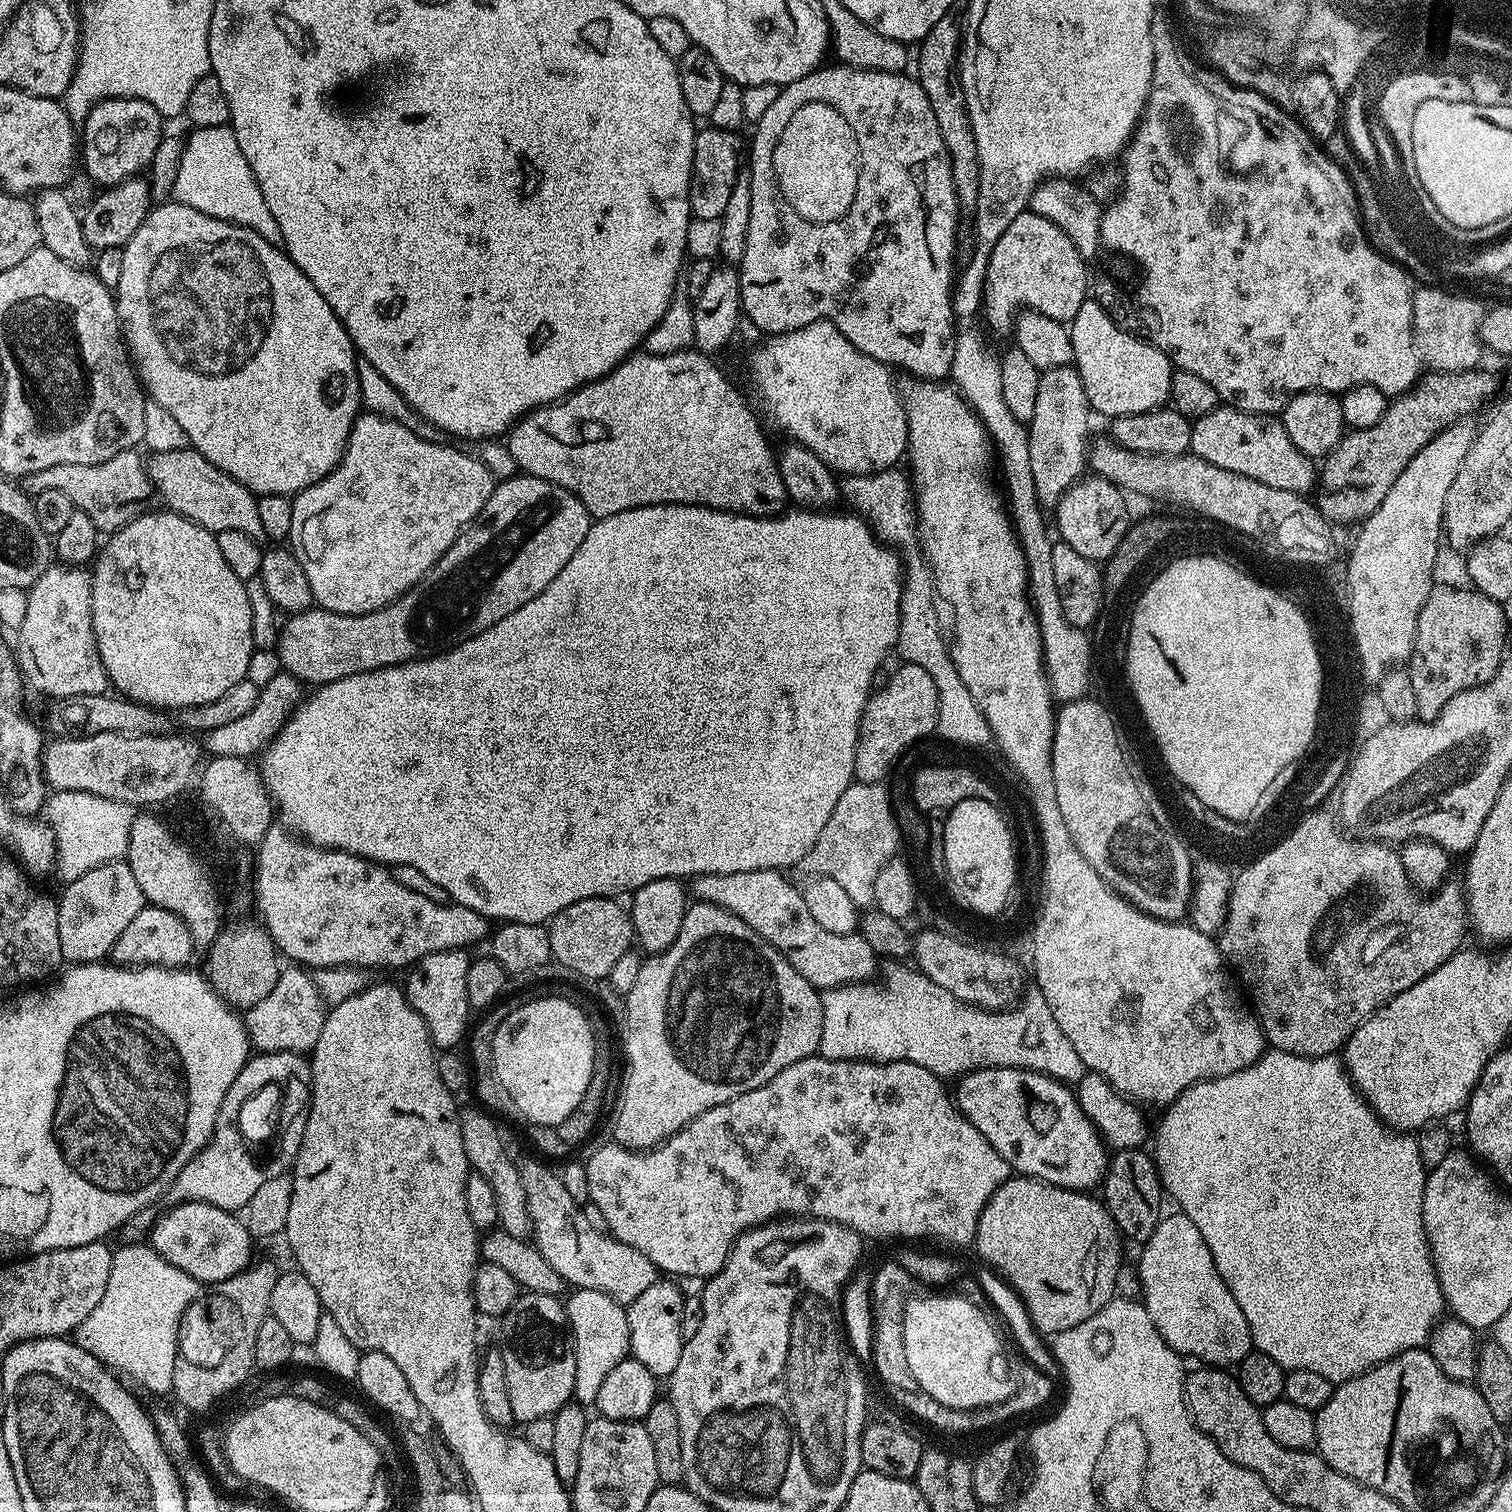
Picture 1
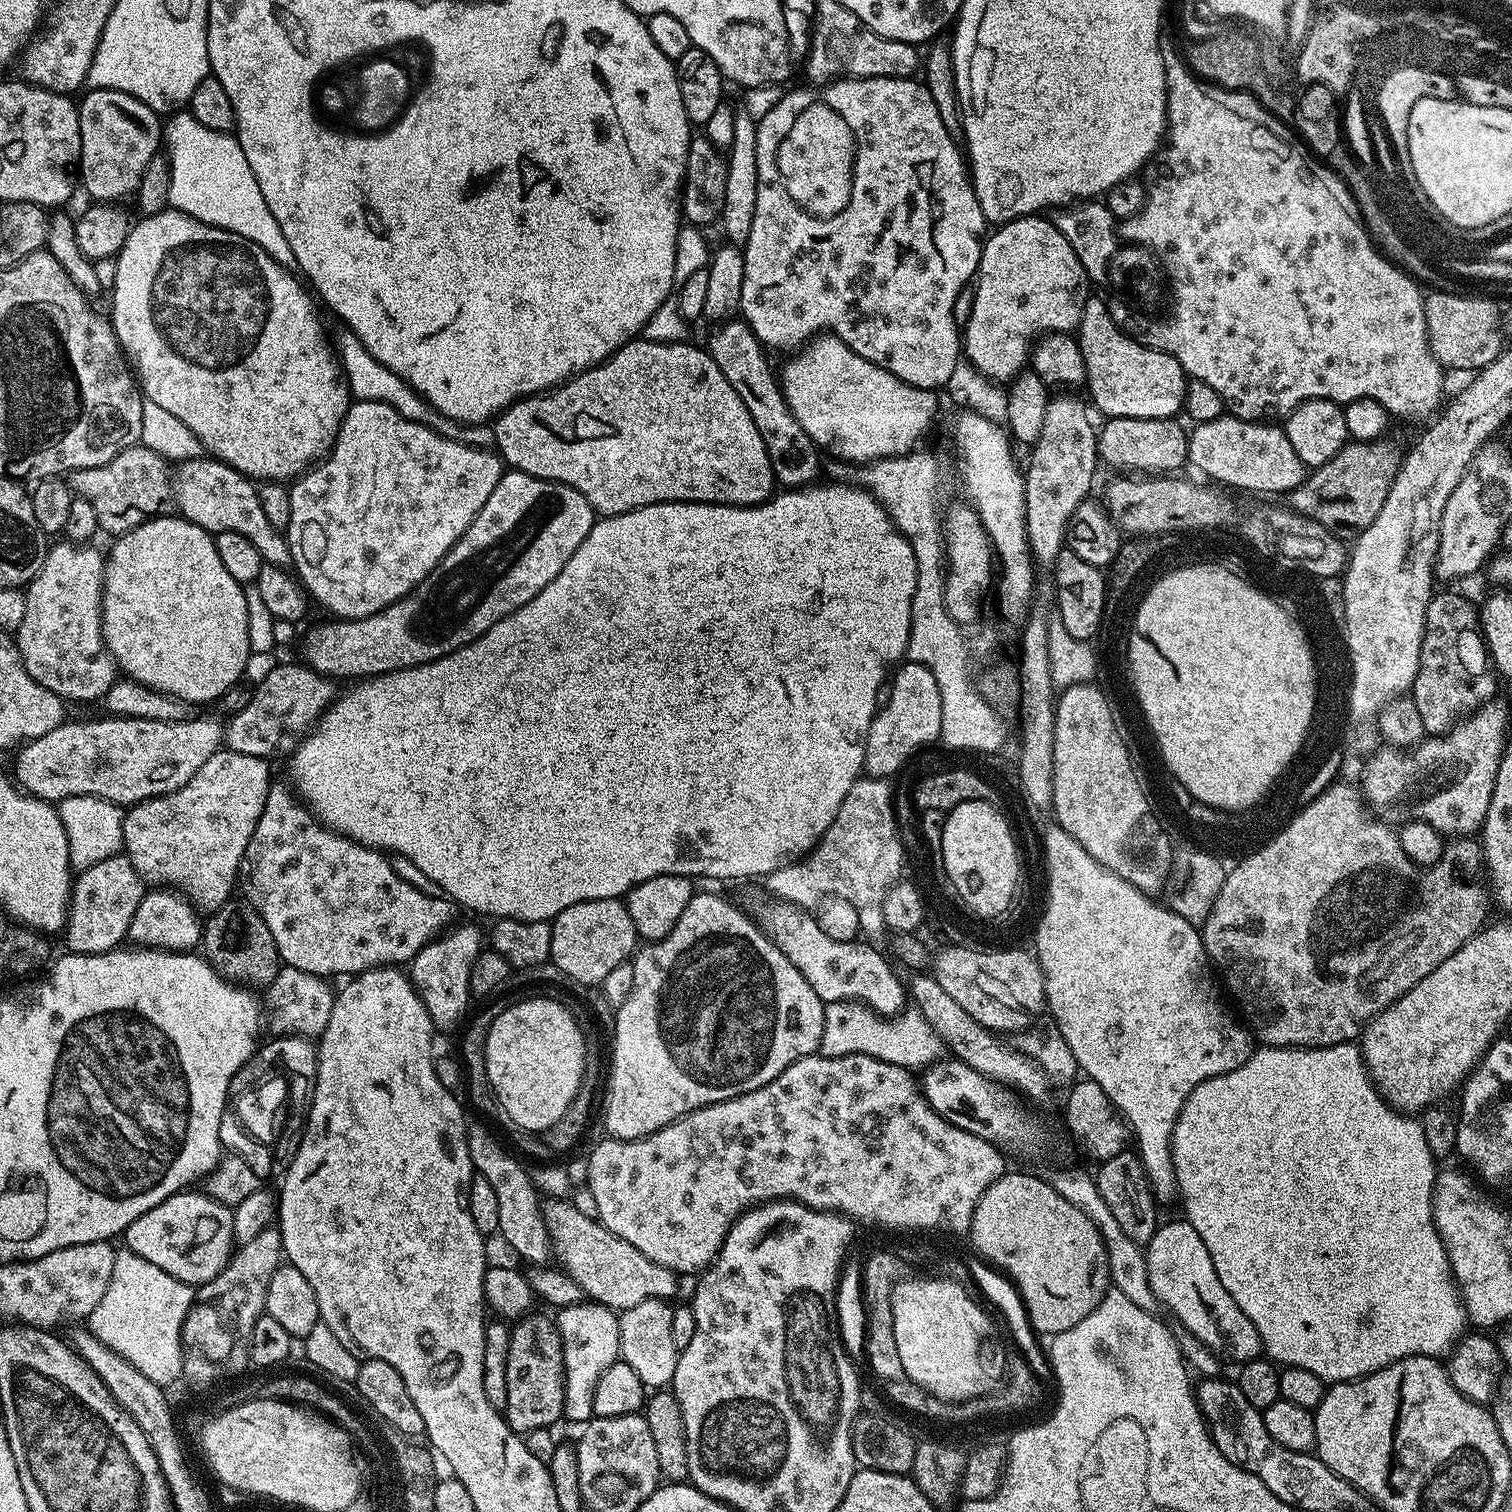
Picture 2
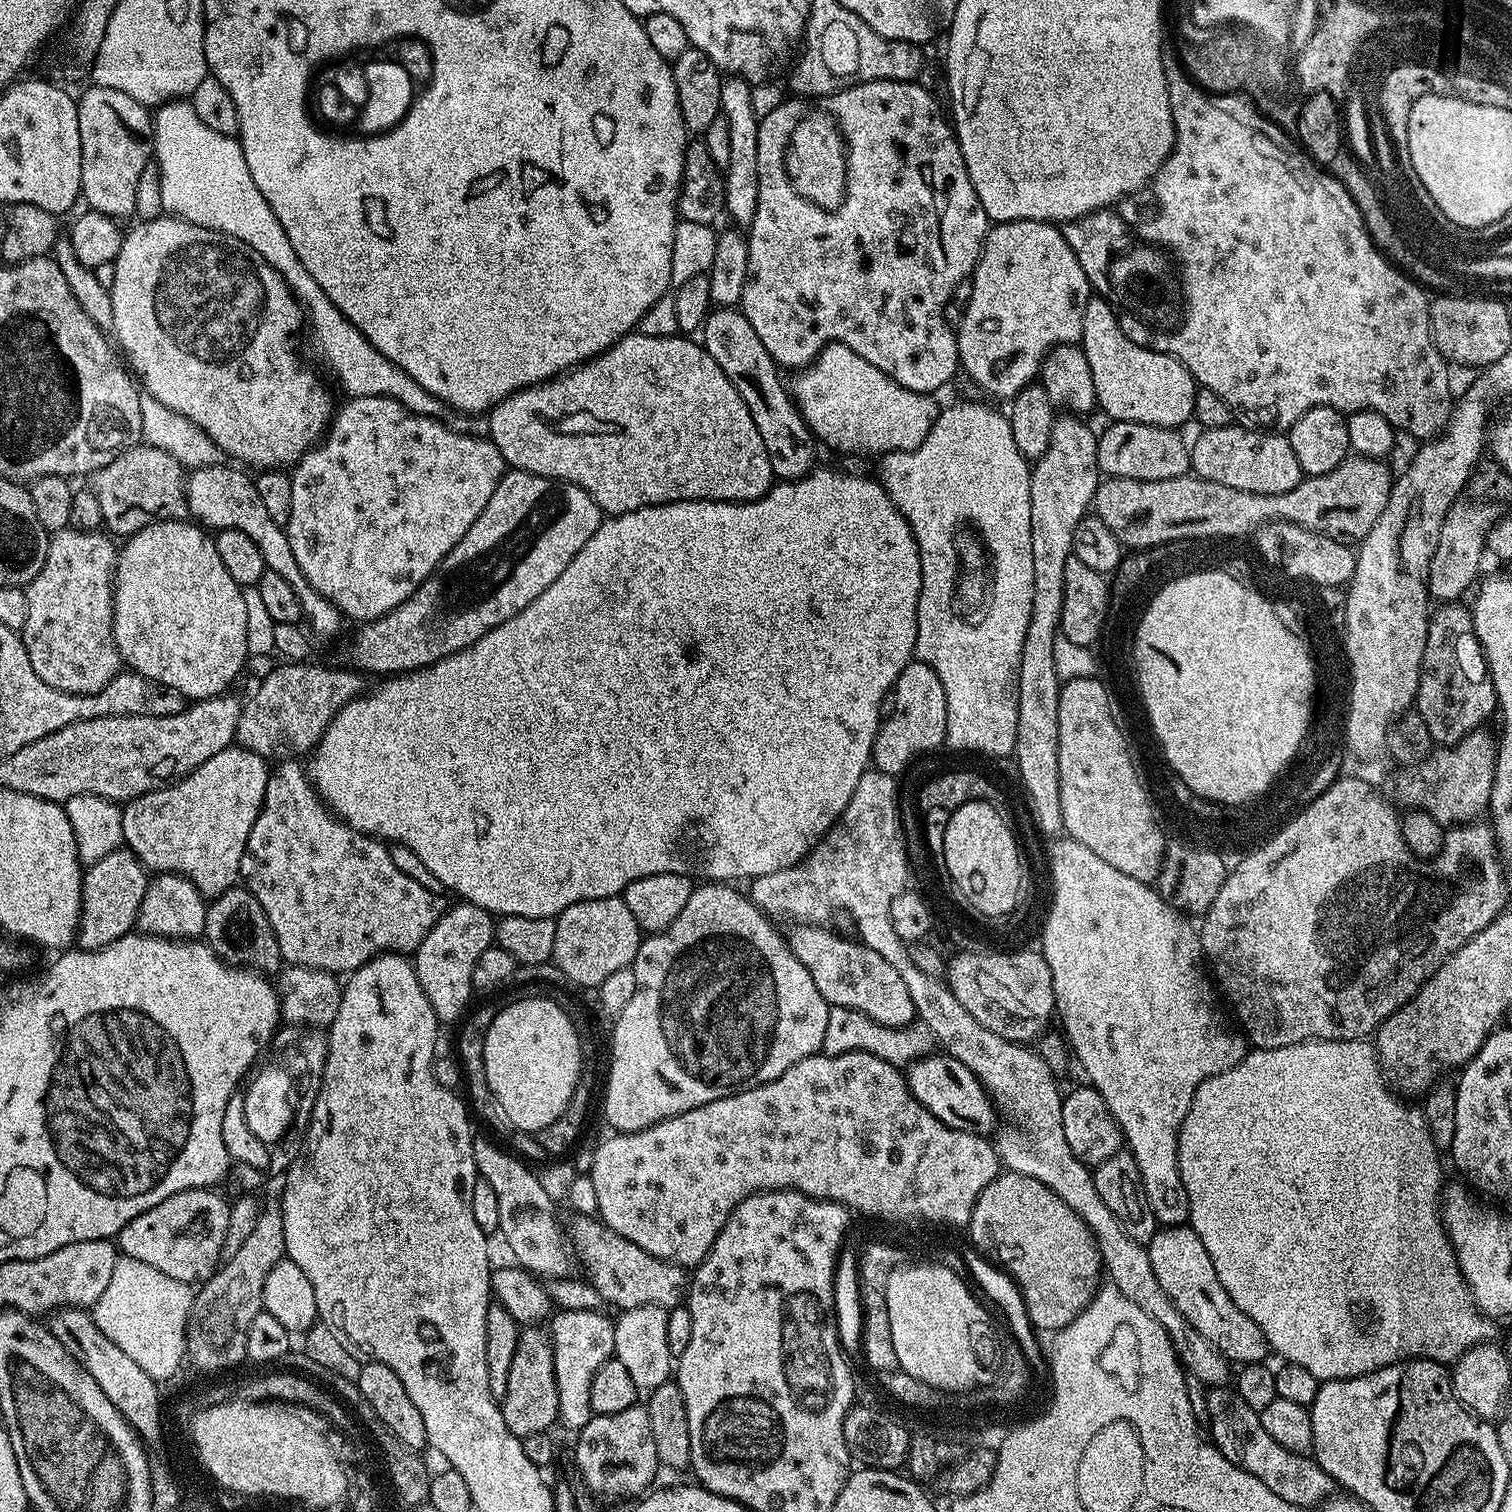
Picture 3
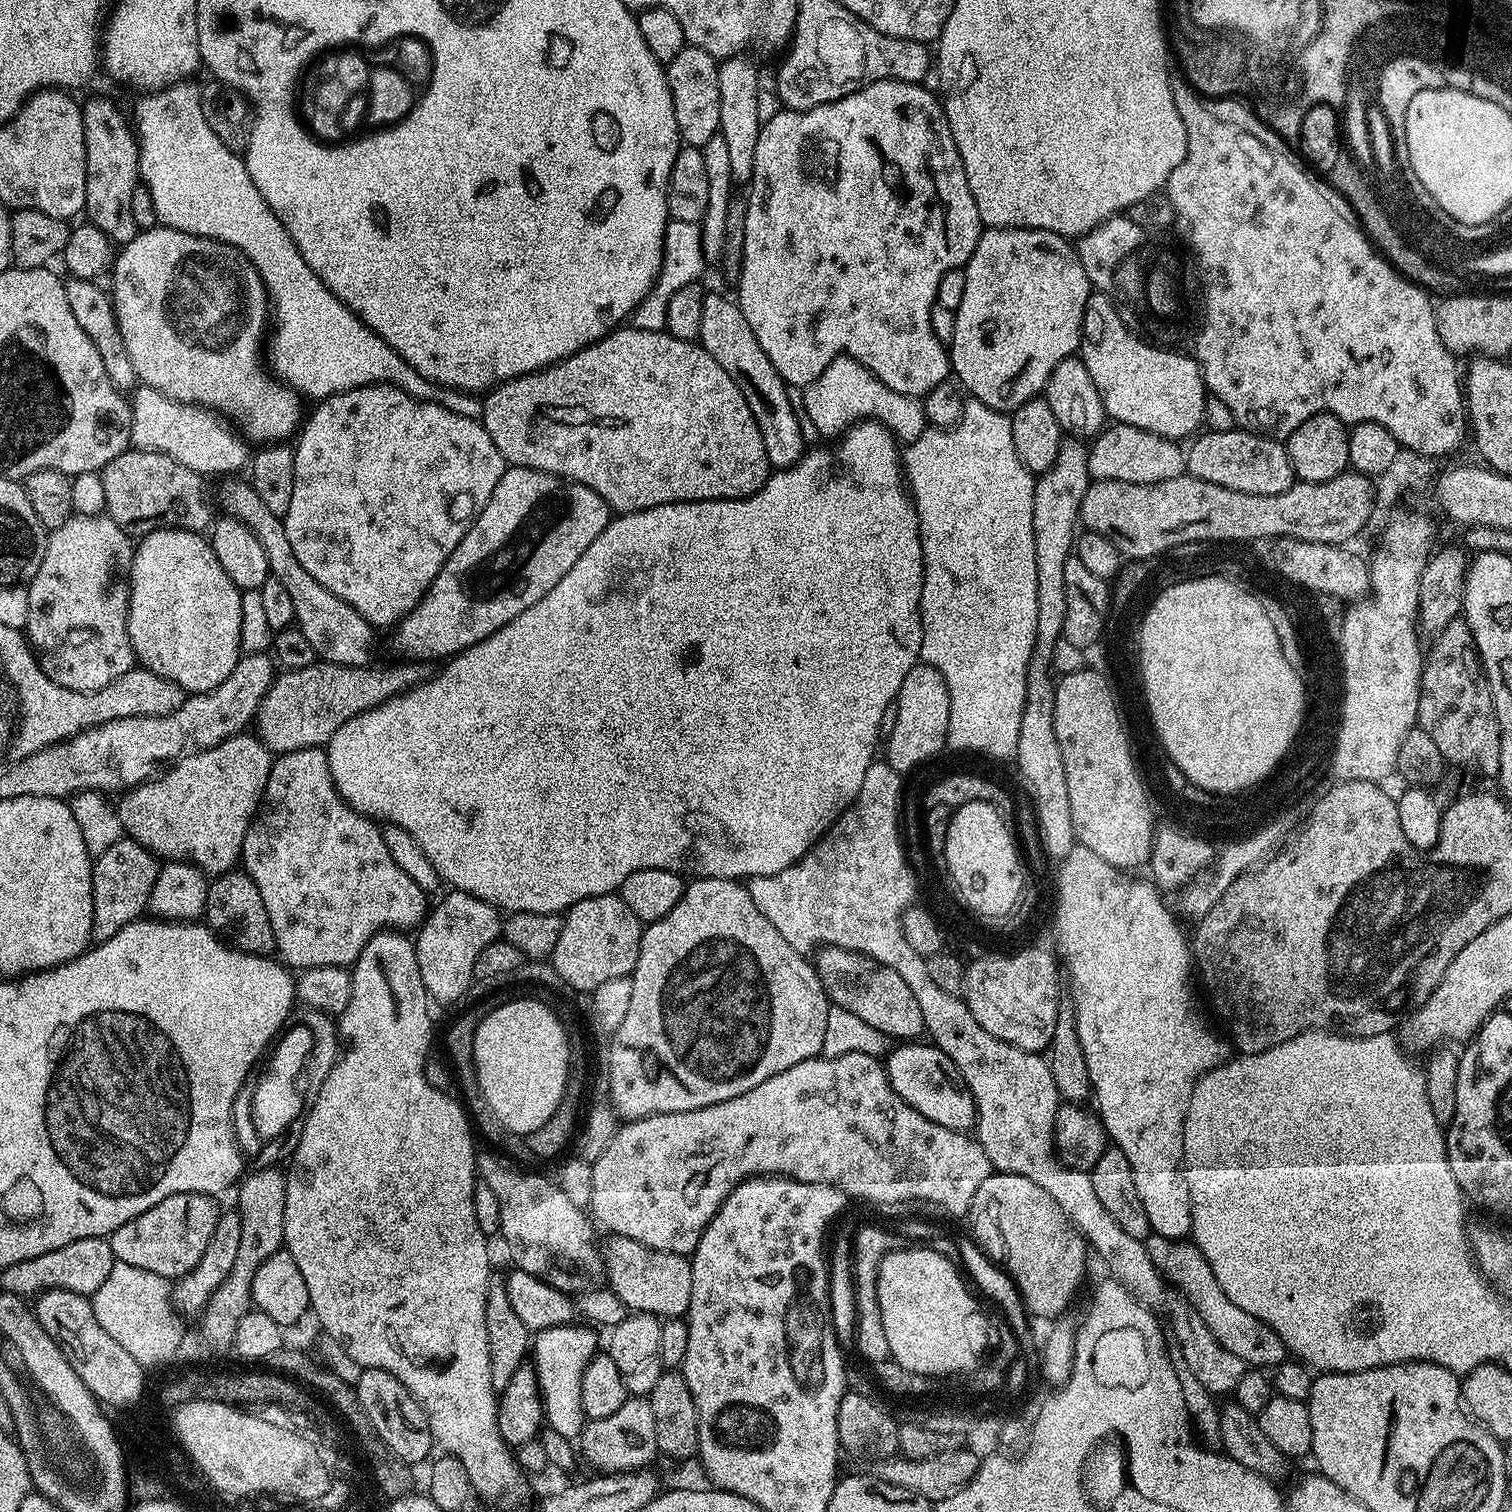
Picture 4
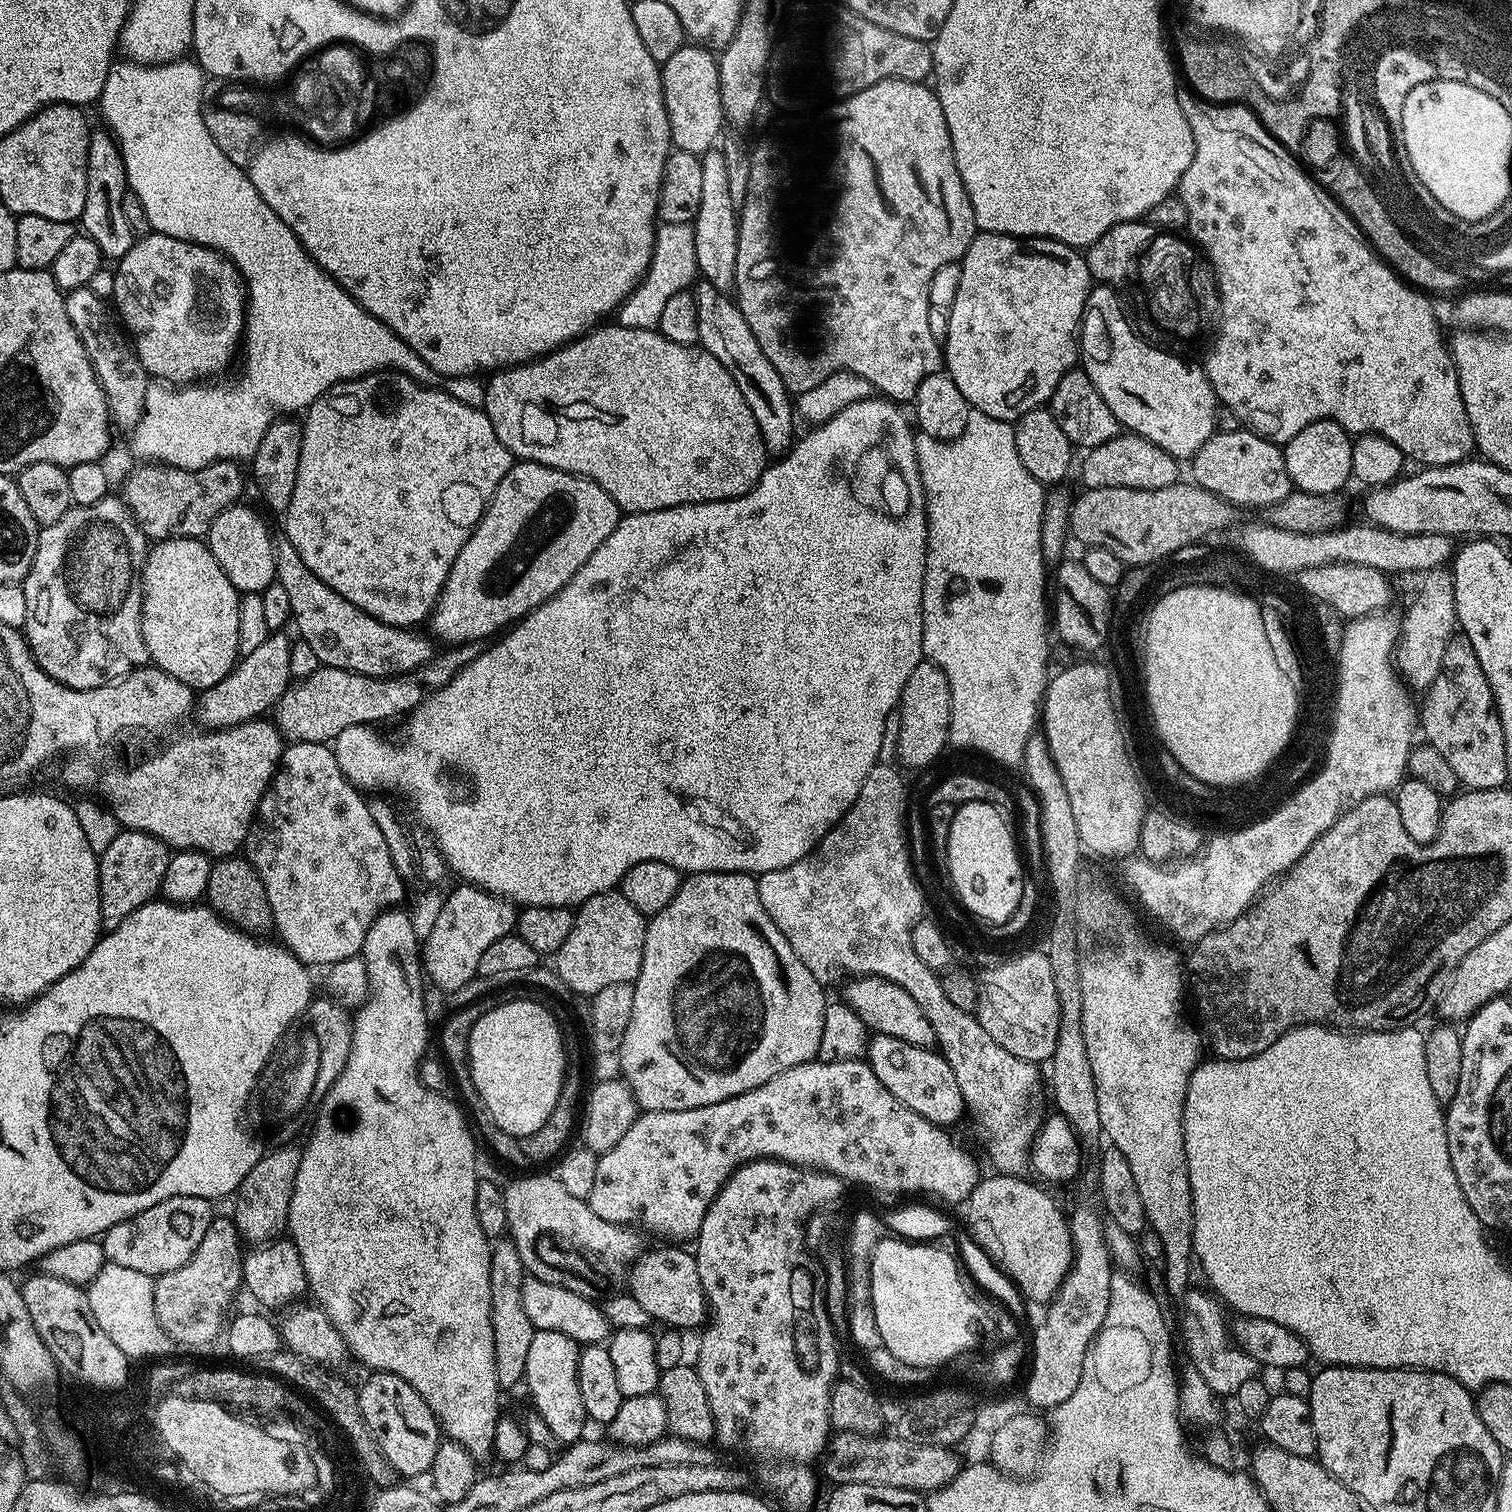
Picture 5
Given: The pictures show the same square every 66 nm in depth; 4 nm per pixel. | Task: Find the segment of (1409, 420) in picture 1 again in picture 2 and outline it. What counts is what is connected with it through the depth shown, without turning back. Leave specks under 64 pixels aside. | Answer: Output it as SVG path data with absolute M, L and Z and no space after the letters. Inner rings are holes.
M1387 439L1358 440L1344 445L1330 462L1315 469L1300 487L1290 493L1290 504L1295 511L1303 512L1312 520L1320 521L1331 532L1359 534L1378 518L1386 494L1400 469L1401 449L1391 448Z

